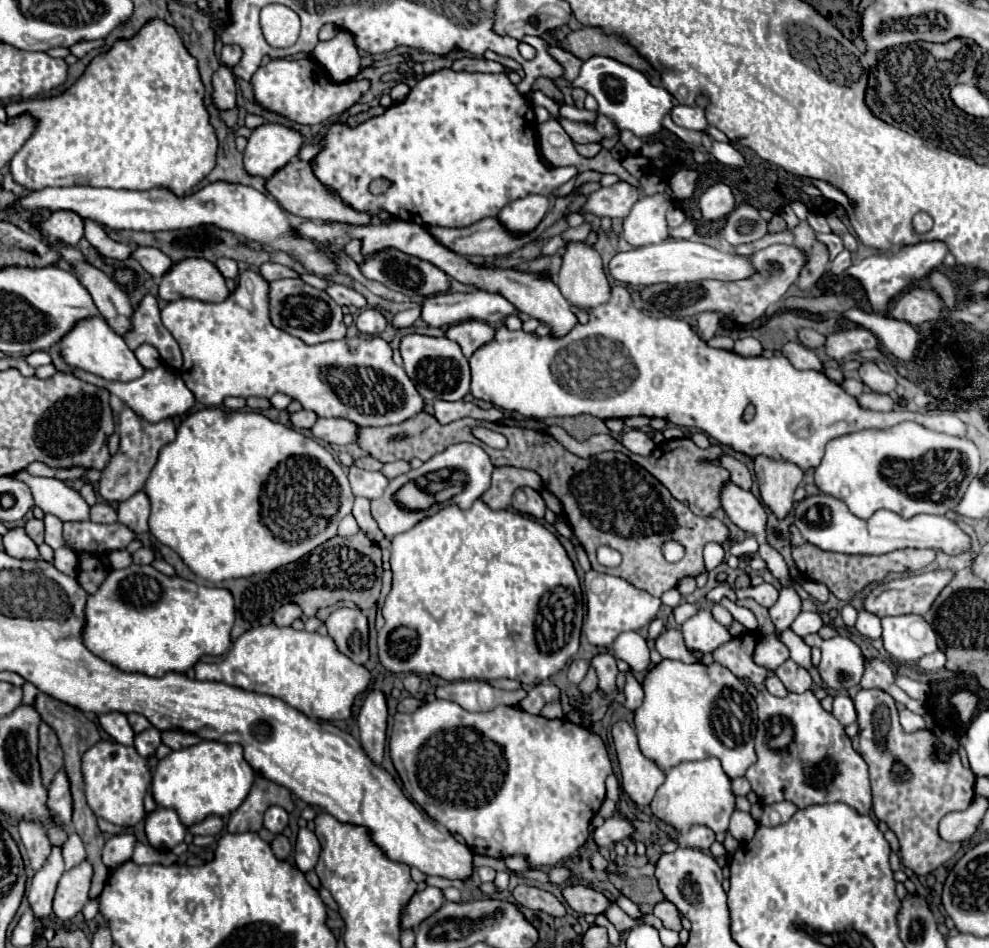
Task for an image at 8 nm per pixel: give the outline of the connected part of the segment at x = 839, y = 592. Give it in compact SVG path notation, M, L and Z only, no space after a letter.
M791 525L791 541L793 541L793 557L799 567L799 571L811 579L819 581L829 587L829 591L839 599L851 599L857 591L867 587L869 583L883 581L887 573L891 571L919 571L925 565L929 565L935 559L933 549L901 549L895 553L885 555L841 555L841 553L827 553L817 549L815 545L809 545L797 531L797 527Z

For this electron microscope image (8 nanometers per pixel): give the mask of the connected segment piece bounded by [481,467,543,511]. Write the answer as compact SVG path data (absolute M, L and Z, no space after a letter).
M497 467L493 471L493 481L487 493L483 493L481 501L491 509L509 509L513 491L519 487L531 487L535 491L543 489L541 477L535 471L517 469L517 467Z

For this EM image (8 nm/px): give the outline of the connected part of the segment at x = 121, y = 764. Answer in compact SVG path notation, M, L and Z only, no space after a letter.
M99 741L81 755L81 771L85 783L87 805L97 817L103 817L115 825L137 825L145 817L143 797L151 783L151 767L147 759L139 757L133 747L125 747L113 741Z

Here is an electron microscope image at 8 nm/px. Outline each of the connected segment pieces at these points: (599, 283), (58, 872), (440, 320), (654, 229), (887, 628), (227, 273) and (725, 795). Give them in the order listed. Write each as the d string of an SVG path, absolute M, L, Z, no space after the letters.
M585 243L567 245L557 287L571 305L583 311L603 305L611 297L611 287L603 273L601 257Z
M53 847L47 863L35 873L27 899L31 905L31 911L35 913L37 919L49 917L51 915L51 901L53 901L53 893L55 887L63 875L63 857L61 857L61 849Z
M473 289L473 291L467 291L467 293L445 291L445 293L425 297L421 301L421 319L429 327L437 327L437 329L439 327L451 327L451 325L457 325L461 321L473 321L473 319L497 325L505 317L509 317L511 313L515 313L515 307L501 293L491 293L491 291L483 291L483 289Z
M667 193L641 197L631 213L623 219L623 239L629 245L651 245L661 243L669 235L669 227L665 221L665 213L671 205L671 197Z
M901 615L881 619L883 647L887 655L903 665L919 661L937 651L937 635L921 615Z
M219 259L215 267L225 279L237 279L237 263L233 259Z
M715 757L679 763L677 767L673 767L651 801L651 813L667 825L675 827L677 831L689 831L693 825L705 825L715 833L727 831L729 817L733 811L735 795L731 793L731 779L723 773Z

